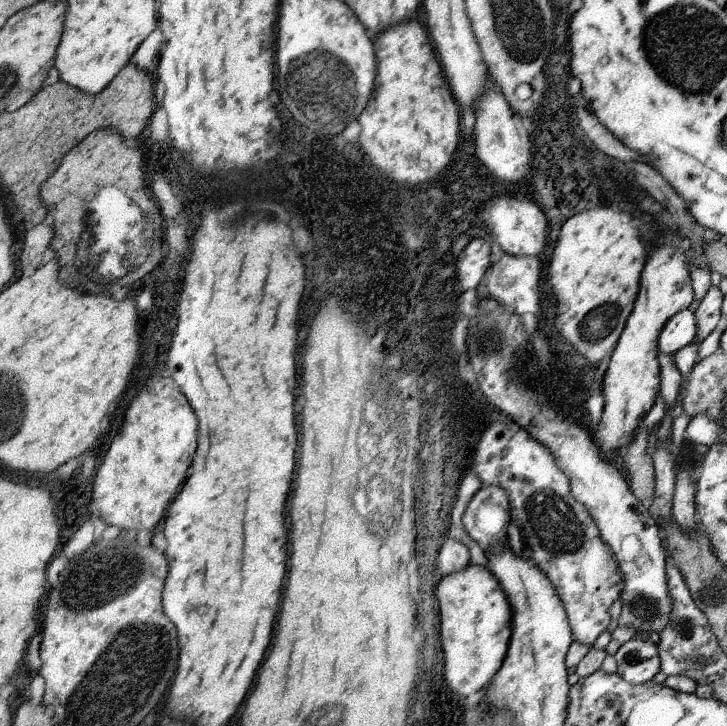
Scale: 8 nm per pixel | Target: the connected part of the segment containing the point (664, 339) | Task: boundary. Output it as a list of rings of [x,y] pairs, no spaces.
[[[683,310],[671,320],[667,320],[661,336],[659,336],[659,352],[673,356],[691,344],[693,336],[697,336],[697,318],[693,312]]]

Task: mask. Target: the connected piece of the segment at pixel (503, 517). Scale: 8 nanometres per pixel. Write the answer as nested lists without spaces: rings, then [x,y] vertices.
[[[497,486],[479,488],[463,512],[463,530],[475,540],[481,550],[499,544],[497,538],[507,532],[507,522],[511,520],[511,500],[505,490]]]

